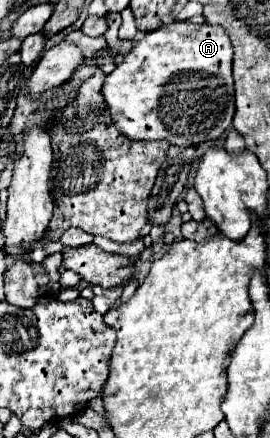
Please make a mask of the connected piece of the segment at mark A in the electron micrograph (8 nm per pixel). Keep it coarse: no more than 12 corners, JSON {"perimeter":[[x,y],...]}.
{"perimeter":[[171,22],[101,94],[131,140],[197,146],[235,114],[231,40]]}

